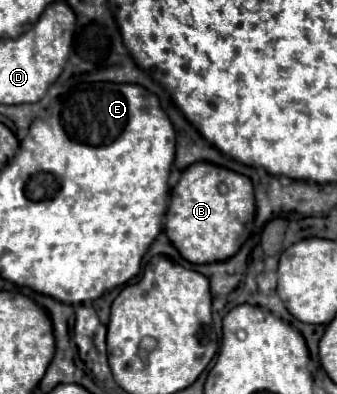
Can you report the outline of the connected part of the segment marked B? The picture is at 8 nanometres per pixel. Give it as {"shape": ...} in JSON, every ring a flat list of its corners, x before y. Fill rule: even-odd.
{"shape":[[201,161,189,165,181,173,179,183,173,187,171,203,165,215,165,233,171,239,171,243,177,247,177,251,183,255,183,259,187,259,189,263,197,263,197,265,217,263,233,257,239,251,239,247,251,235,253,217,255,217,255,197,253,197,251,179,231,169,219,167,215,163]]}

